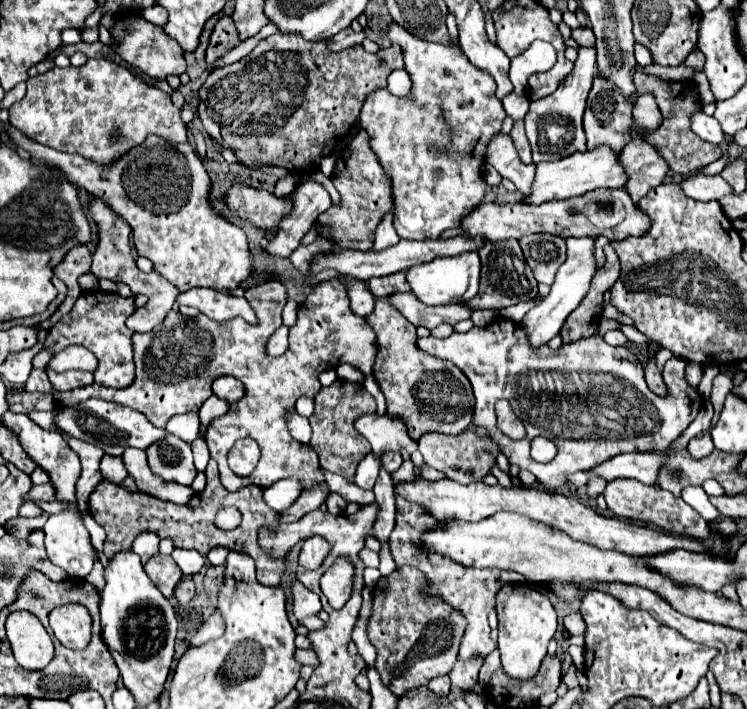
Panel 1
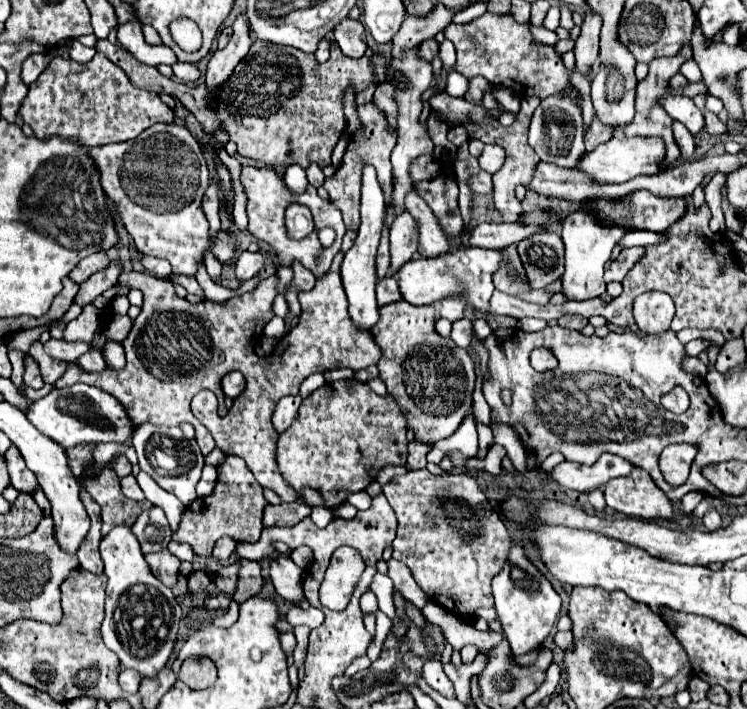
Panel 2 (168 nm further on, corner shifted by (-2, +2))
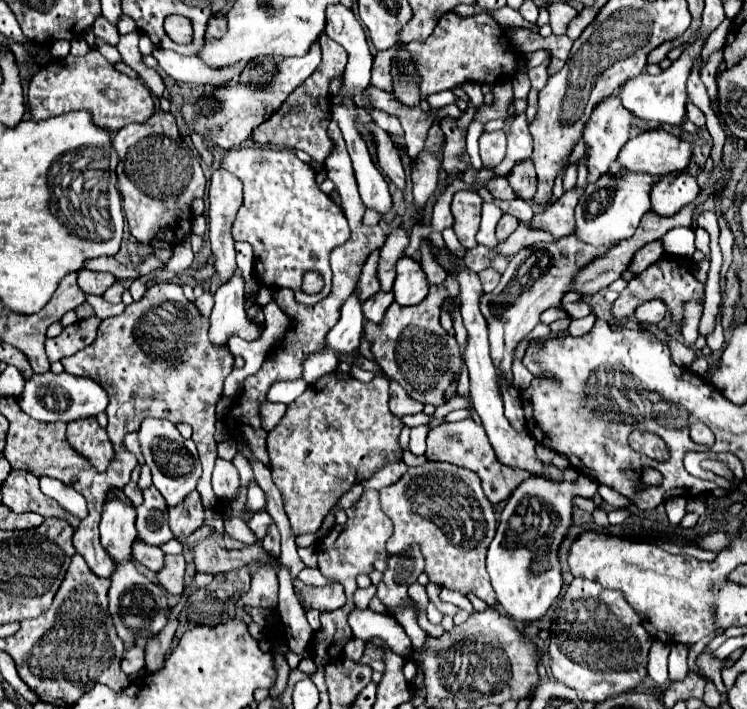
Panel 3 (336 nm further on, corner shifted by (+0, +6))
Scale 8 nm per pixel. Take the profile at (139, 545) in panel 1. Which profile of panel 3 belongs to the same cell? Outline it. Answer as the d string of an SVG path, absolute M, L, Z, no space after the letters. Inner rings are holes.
M154 486L144 490L144 502L136 506L136 528L138 538L152 546L162 546L174 538L168 526L168 504Z

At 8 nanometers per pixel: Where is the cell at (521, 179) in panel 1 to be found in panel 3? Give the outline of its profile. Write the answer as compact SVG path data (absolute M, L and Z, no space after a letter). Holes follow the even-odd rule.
M502 130L480 136L480 158L486 170L494 170L506 156L506 136Z

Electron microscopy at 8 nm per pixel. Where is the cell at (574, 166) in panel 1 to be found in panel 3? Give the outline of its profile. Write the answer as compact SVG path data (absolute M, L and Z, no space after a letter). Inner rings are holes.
M646 130L630 138L620 150L616 164L624 170L636 170L652 176L682 172L692 156L686 140L664 130Z

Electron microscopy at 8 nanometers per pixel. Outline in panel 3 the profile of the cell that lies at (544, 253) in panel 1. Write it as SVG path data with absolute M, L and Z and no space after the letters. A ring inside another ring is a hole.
M572 234L554 242L540 242L540 246L528 246L510 256L510 264L502 274L500 284L492 294L484 294L480 298L480 310L490 328L490 356L498 372L506 372L508 380L512 380L510 364L514 346L532 332L546 308L560 306L560 298L564 296L564 292L568 292L570 280L574 278L576 270L602 256L604 252L606 250L598 250L580 242Z

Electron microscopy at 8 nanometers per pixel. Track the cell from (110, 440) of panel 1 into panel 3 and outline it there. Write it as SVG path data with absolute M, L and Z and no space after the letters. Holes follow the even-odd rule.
M68 372L62 374L34 374L32 380L26 382L26 388L22 396L18 398L20 408L34 420L38 422L74 422L80 418L92 418L98 416L100 412L106 412L108 406L108 394L100 384L96 384L90 378L80 378L72 376Z

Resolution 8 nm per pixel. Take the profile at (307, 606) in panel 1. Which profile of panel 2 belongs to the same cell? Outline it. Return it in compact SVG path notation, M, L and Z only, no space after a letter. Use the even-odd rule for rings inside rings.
M278 556L270 564L270 578L274 582L276 592L290 600L292 604L298 604L300 598L304 596L302 590L302 570L294 564L292 558L288 556Z

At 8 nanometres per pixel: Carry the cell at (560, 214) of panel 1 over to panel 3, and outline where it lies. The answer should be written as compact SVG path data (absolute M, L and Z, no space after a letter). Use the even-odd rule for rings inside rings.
M668 174L662 180L652 186L652 212L660 216L676 214L680 206L686 206L688 202L694 202L700 188L696 184L696 178L690 174Z

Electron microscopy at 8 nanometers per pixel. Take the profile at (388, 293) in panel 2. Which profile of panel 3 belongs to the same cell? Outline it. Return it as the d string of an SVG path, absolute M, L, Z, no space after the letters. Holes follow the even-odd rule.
M378 292L372 298L364 300L364 318L372 320L372 322L380 322L380 318L384 316L386 308L394 302L394 294L392 292Z

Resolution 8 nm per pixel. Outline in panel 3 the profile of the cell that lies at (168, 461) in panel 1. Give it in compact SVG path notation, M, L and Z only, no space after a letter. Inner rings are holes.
M146 418L142 422L138 430L138 442L140 442L142 456L146 458L146 464L152 470L154 486L166 498L168 506L184 502L186 496L196 488L196 482L202 476L202 466L200 466L200 458L196 452L196 444L192 440L182 438L180 432L176 430L176 424L168 420L158 420L158 418Z

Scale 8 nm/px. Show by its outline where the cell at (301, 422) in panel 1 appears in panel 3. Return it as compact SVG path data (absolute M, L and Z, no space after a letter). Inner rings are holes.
M264 402L260 406L260 412L262 412L262 426L272 430L280 420L282 416L286 414L286 404L280 404L280 402Z

